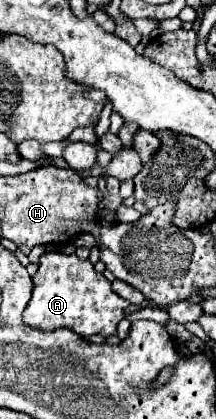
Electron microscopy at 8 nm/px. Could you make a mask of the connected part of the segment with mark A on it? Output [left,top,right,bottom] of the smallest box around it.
[23,251,129,337]

